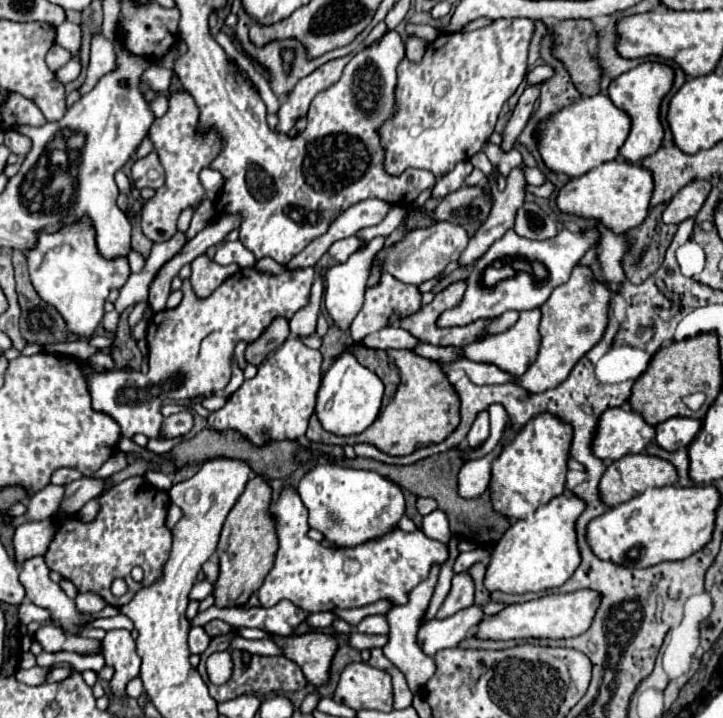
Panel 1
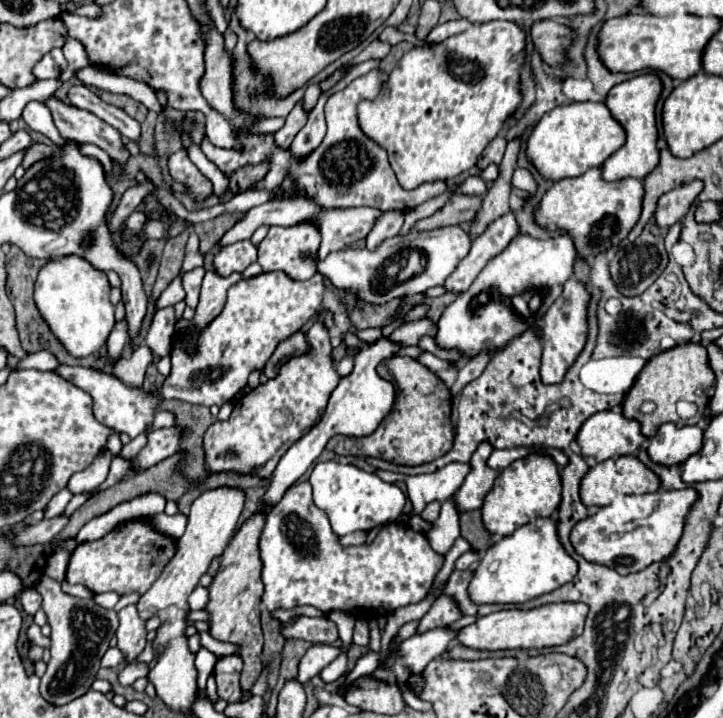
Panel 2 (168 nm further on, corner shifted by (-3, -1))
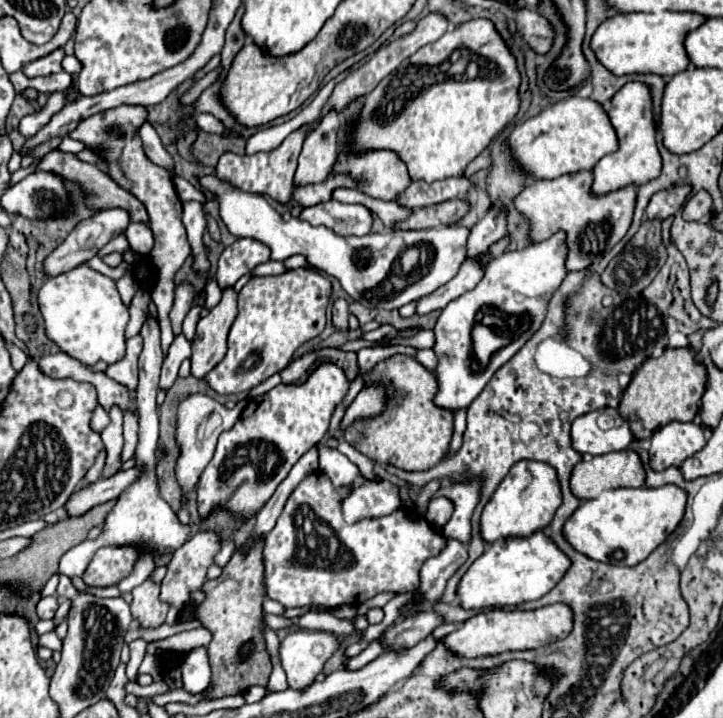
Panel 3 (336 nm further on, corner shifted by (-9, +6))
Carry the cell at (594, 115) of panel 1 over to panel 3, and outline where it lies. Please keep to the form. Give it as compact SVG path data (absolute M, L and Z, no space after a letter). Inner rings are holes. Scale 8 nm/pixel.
M570 97L518 125L508 143L522 169L536 179L556 179L566 173L592 169L604 155L618 151L618 135L604 107L594 99Z

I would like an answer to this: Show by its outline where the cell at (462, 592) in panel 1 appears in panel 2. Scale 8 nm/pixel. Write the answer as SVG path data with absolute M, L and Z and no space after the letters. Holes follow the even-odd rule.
M440 596L434 600L434 604L426 612L426 616L420 618L416 634L422 634L422 632L432 630L432 628L444 628L444 626L456 622L460 616L462 614L460 614L456 602L450 596Z

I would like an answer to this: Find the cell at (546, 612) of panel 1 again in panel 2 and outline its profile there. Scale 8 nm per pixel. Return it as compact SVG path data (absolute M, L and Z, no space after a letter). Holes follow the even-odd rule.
M560 602L560 604L546 604L534 610L500 610L488 616L478 618L474 624L462 628L456 634L456 640L474 650L516 650L516 648L550 648L570 642L572 638L580 636L584 630L584 618L588 614L588 606L580 602Z

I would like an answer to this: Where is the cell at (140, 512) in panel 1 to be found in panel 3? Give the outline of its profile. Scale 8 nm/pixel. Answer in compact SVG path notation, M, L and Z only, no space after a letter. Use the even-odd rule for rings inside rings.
M122 545L122 547L100 547L82 579L90 587L108 587L120 583L134 569L136 559L142 555L140 547Z

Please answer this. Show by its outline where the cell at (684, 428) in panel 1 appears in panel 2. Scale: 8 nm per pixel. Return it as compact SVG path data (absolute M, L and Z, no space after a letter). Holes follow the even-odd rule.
M666 422L658 428L656 436L650 440L648 456L656 464L674 466L684 464L692 454L702 448L702 428L700 426L682 426L678 428L672 422Z

